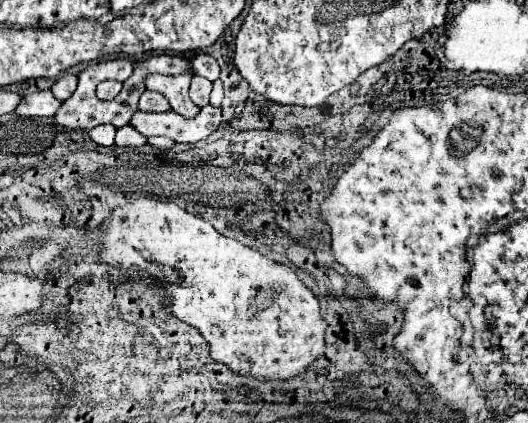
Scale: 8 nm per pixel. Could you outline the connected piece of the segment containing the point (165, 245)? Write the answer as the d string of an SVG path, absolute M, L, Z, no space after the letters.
M141 198L117 208L101 226L101 262L121 268L137 266L141 272L167 286L171 314L195 326L211 346L211 356L227 364L233 372L255 374L257 378L289 378L323 354L323 332L327 328L319 314L317 296L297 278L297 274L259 250L219 234L207 220L179 208L173 202Z

